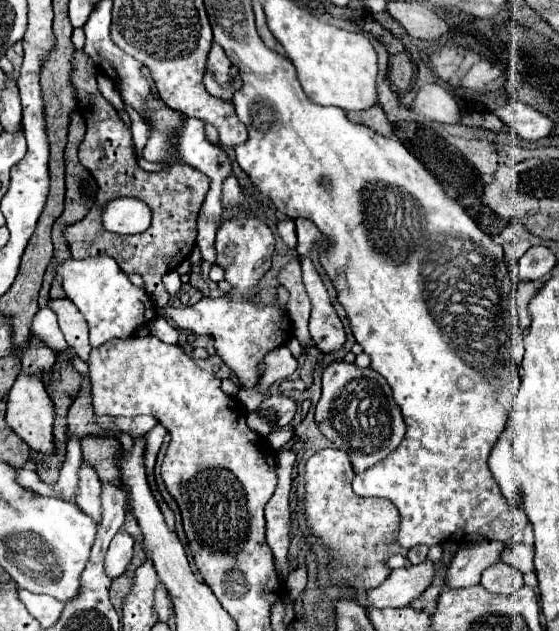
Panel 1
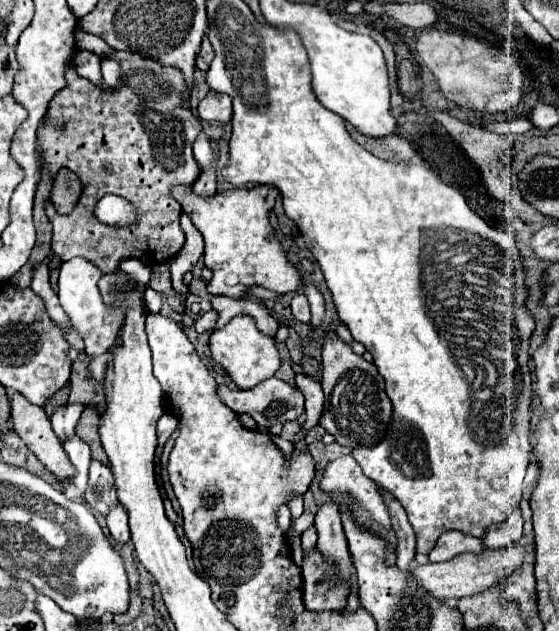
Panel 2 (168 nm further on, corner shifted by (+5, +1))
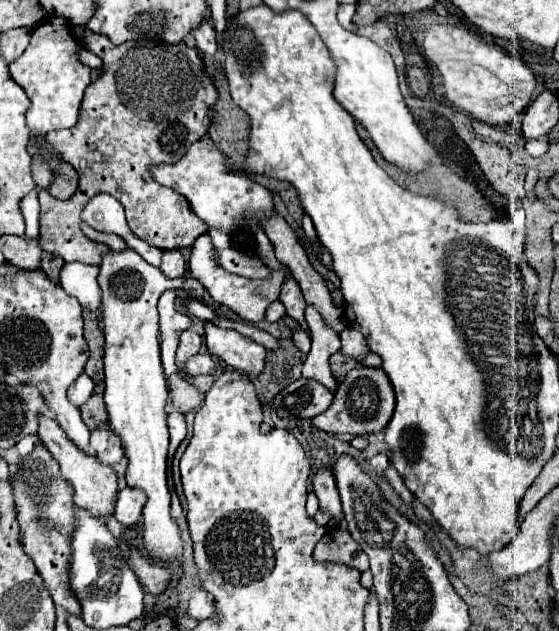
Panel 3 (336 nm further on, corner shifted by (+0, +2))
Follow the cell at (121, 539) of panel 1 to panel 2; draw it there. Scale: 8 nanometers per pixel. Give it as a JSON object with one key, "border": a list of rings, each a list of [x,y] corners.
{"border":[[[122,505],[114,507],[114,511],[108,513],[106,517],[108,521],[108,529],[110,529],[110,535],[112,535],[112,541],[114,543],[128,543],[130,541],[130,529],[128,529],[128,515],[126,511],[122,509]]]}

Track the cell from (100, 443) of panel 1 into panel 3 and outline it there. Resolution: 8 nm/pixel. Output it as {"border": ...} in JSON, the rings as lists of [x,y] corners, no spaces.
{"border":[[[103,382],[95,384],[91,398],[79,410],[81,410],[83,422],[89,426],[89,430],[95,430],[99,424],[103,424],[107,420],[107,408],[105,408],[105,400],[103,400]]]}

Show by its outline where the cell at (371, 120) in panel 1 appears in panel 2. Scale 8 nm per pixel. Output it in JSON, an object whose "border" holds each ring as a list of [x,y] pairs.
{"border":[[[346,123],[346,129],[350,131],[350,135],[362,145],[366,147],[370,153],[374,153],[376,157],[388,159],[388,161],[406,161],[406,159],[414,159],[414,149],[410,147],[410,143],[404,137],[398,135],[386,135],[386,137],[368,137],[362,135],[358,131],[354,131],[354,125]]]}

